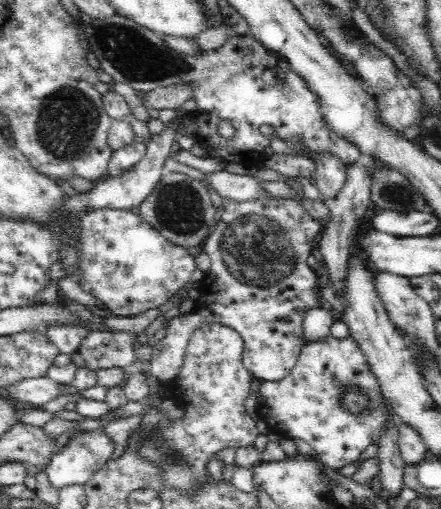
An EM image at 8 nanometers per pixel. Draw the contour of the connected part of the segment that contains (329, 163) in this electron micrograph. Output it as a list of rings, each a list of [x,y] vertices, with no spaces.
[[[331,153],[318,154],[316,163],[316,185],[321,195],[334,198],[345,185],[347,179],[347,165]]]

